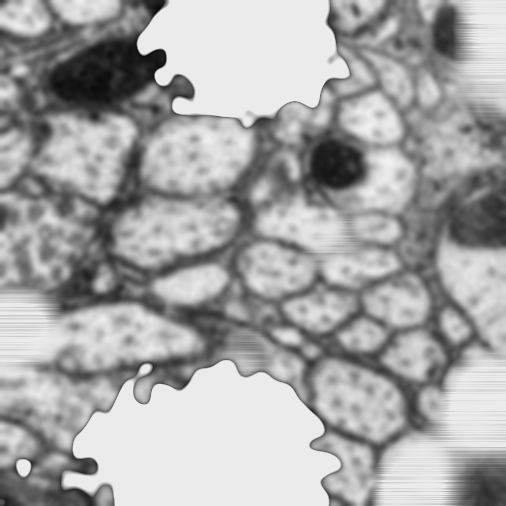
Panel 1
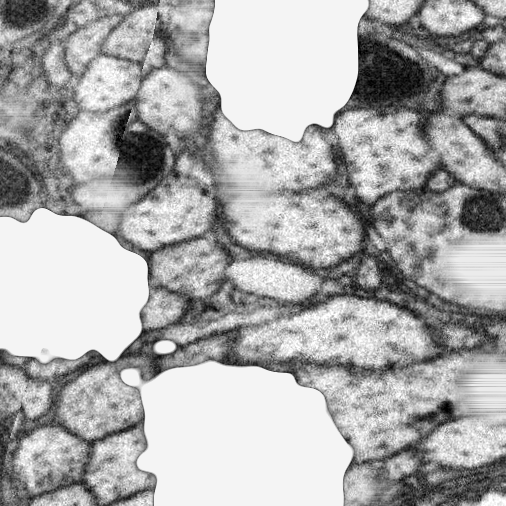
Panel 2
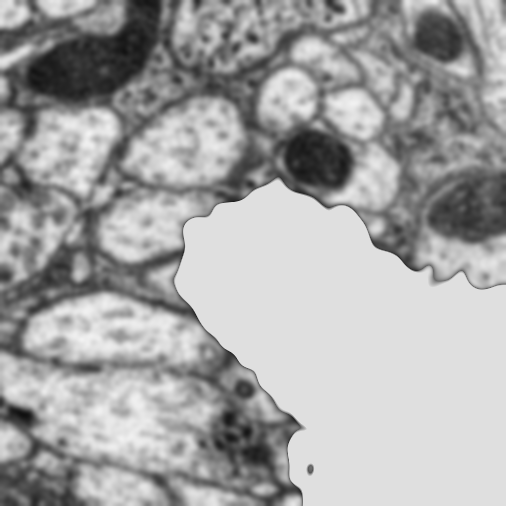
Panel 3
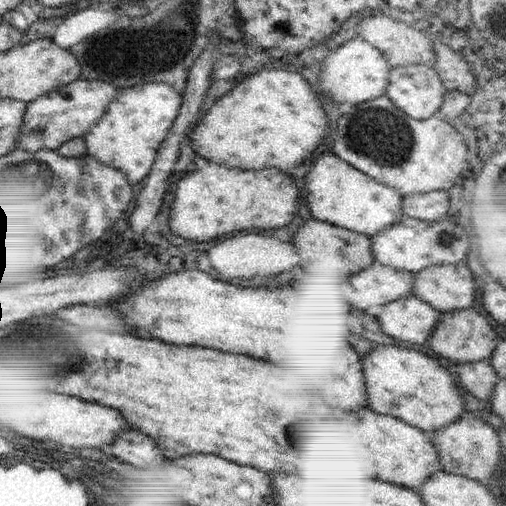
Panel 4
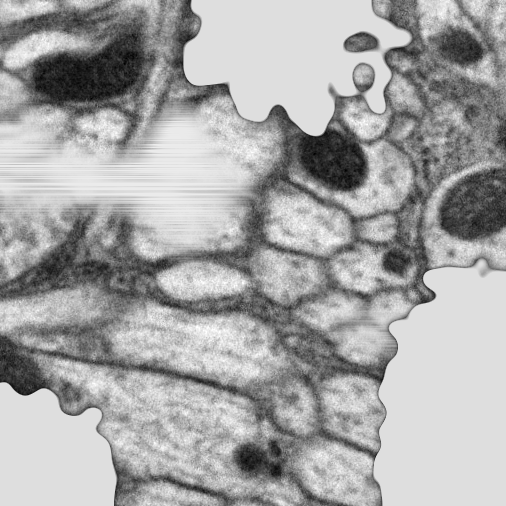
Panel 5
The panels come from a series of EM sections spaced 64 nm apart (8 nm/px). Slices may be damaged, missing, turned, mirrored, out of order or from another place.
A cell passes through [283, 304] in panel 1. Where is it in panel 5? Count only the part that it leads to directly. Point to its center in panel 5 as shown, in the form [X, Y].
[334, 309]

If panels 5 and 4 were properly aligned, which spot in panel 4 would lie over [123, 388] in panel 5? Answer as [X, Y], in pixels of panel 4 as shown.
[174, 365]

